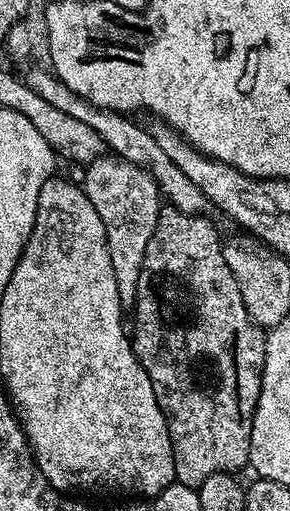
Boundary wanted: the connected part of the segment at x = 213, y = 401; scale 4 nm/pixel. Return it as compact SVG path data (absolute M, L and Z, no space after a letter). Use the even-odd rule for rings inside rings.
M163 206L159 209L159 217L157 218L157 226L153 230L153 238L149 238L149 246L145 246L145 262L143 263L143 269L141 270L141 278L137 282L137 294L135 295L135 307L133 309L133 315L129 320L129 335L131 337L131 349L134 350L135 356L139 359L139 365L145 370L145 374L149 374L149 382L153 382L153 394L157 398L157 402L161 406L163 411L163 417L167 420L167 429L171 435L171 449L173 450L173 458L175 459L175 479L180 484L189 486L190 488L198 489L201 482L205 482L205 478L209 478L209 474L221 474L222 472L230 472L232 474L238 473L238 468L247 468L250 458L250 434L253 430L255 408L258 406L258 398L261 394L262 388L262 374L263 367L265 366L266 356L266 342L267 338L264 329L260 328L258 324L254 324L249 318L249 314L245 310L245 302L241 302L241 290L237 290L237 280L233 278L233 270L229 270L229 266L225 266L225 254L223 253L224 241L219 240L219 232L213 225L207 221L206 215L200 214L197 216L190 216L185 214L181 210L177 210L172 206Z

